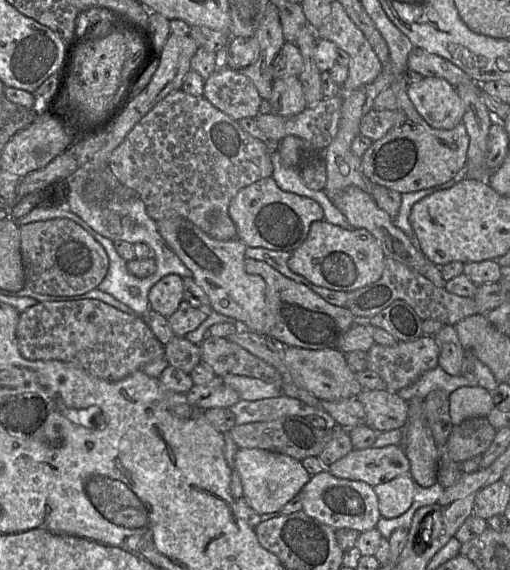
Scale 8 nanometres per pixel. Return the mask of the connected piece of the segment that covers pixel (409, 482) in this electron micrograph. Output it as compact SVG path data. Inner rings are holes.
M410 474L398 476L373 487L378 498L380 515L387 519L405 513L414 500L414 480Z

